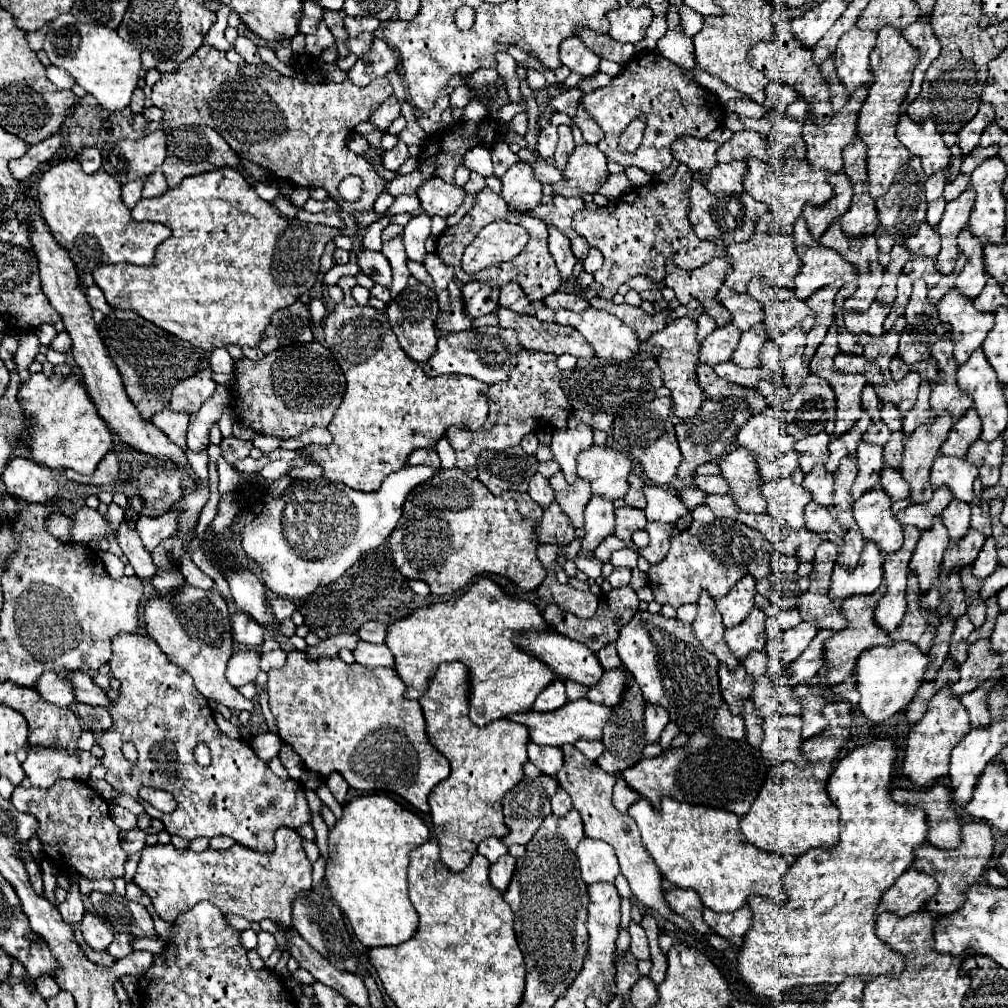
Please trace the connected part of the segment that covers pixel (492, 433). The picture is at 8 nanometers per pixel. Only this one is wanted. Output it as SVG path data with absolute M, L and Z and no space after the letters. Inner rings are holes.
M523 349L517 357L517 365L510 372L506 382L491 385L489 395L489 415L481 429L477 431L461 431L461 429L447 429L445 437L451 443L457 455L457 467L467 473L471 479L477 477L477 455L483 449L503 451L521 443L523 435L537 431L539 427L545 429L567 429L567 419L571 415L571 405L567 395L561 389L561 369L557 367L557 355L553 353L539 353Z

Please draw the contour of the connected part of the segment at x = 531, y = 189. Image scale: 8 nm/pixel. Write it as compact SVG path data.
M515 163L501 177L501 197L511 213L525 213L541 203L541 183L533 177L533 169L527 163Z

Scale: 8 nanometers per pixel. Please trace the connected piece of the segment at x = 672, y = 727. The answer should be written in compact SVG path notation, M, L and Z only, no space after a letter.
M669 723L669 725L663 729L661 739L659 739L659 743L663 745L663 749L669 749L669 747L671 747L671 741L673 741L677 735L679 735L679 727L677 727L675 723Z

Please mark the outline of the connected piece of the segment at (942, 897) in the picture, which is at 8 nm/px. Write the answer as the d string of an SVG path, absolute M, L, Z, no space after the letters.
M965 823L961 827L959 847L937 849L929 843L923 843L913 851L913 855L915 855L913 869L917 869L919 873L927 873L927 875L935 877L935 881L939 883L937 893L929 901L925 901L925 909L931 913L949 915L963 905L963 897L959 891L977 883L977 879L985 873L987 863L991 861L991 855L993 855L993 833L991 833L989 825L985 825L985 823Z

